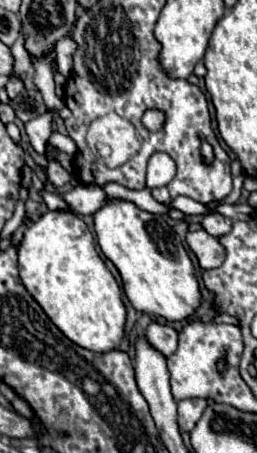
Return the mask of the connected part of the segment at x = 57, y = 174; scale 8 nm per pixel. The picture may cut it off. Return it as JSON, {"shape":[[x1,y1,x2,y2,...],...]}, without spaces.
{"shape":[[49,162,49,166,47,166,47,174,49,174,49,180,51,180,57,188,71,180,71,172,67,172,59,162]]}

